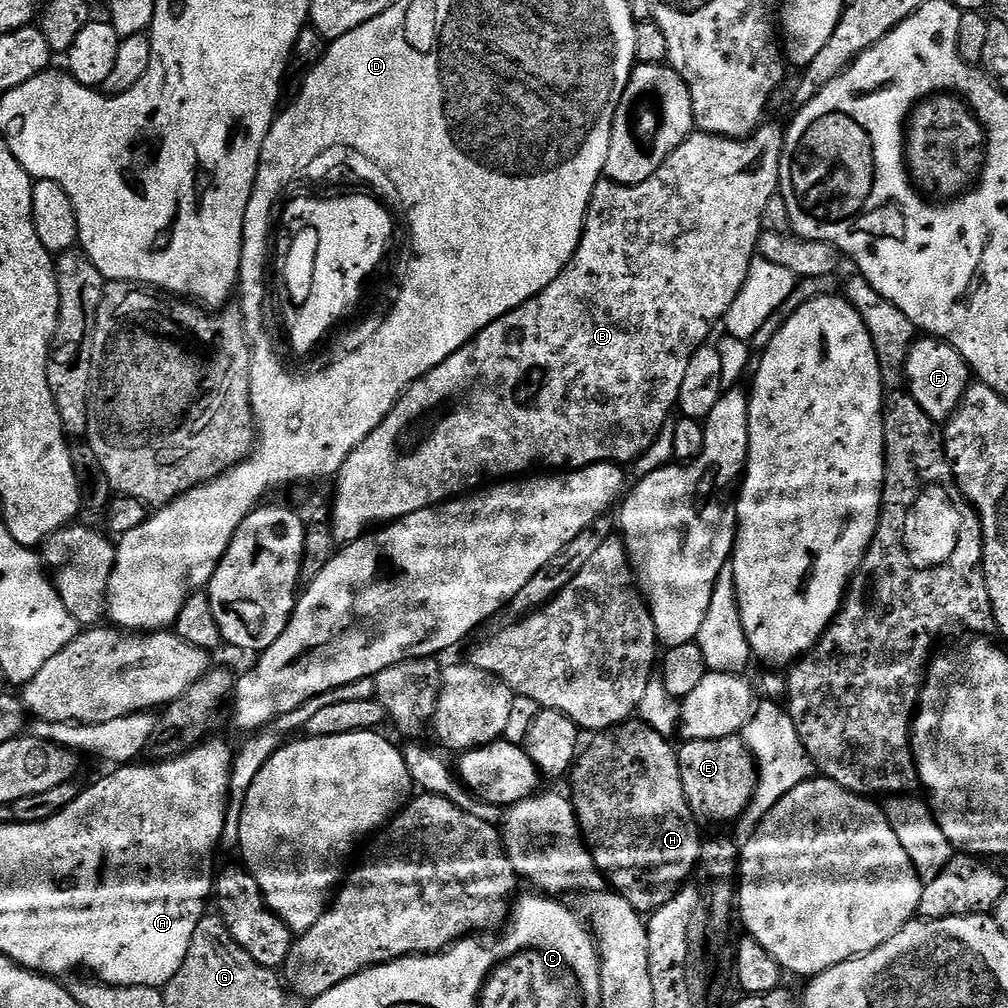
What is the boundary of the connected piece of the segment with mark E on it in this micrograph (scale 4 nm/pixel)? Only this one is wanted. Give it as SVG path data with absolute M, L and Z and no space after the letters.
M735 735L710 738L706 741L685 740L679 745L676 757L678 758L678 770L682 770L682 790L686 790L686 802L694 814L696 823L701 826L707 826L707 824L734 825L748 806L747 799L739 800L736 797L736 787L741 784L746 790L751 789L754 784L754 769L756 768L756 760L741 737Z

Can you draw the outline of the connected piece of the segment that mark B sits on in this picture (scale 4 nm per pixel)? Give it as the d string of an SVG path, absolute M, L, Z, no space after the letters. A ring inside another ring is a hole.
M761 123L751 136L742 140L729 140L701 132L693 134L666 158L664 165L649 180L641 184L627 186L601 178L588 203L588 216L584 219L580 245L558 278L554 278L554 282L550 282L550 286L543 288L537 296L486 326L469 344L450 354L446 362L434 366L434 370L430 370L421 380L413 382L394 410L390 410L386 419L352 451L350 458L346 458L342 470L334 477L336 500L334 496L331 501L332 536L337 545L353 544L377 526L401 520L423 508L435 508L449 498L479 489L485 482L527 473L532 470L527 468L535 464L541 464L544 470L575 470L609 462L624 466L627 460L632 462L641 456L654 442L660 429L669 423L668 415L680 403L682 378L686 378L690 358L709 343L708 335L716 326L718 328L731 304L738 298L752 259L757 255L756 243L762 237L762 210L766 210L766 202L777 195L780 186L780 159L784 145L785 129L768 123Z

